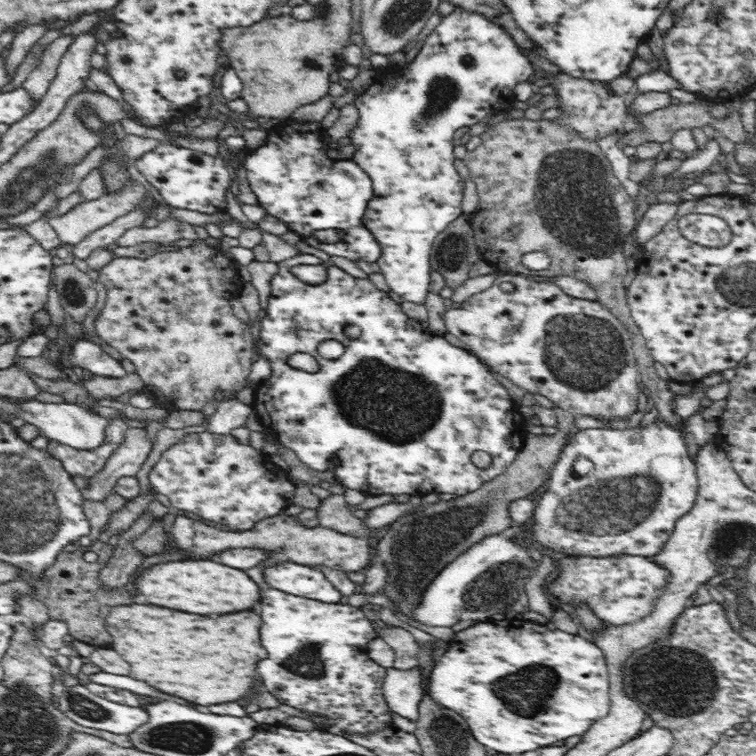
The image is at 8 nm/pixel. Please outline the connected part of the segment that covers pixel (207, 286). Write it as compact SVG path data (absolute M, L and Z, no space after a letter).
M197 239L194 246L180 248L180 250L164 251L146 260L140 258L114 258L107 266L104 266L98 273L98 282L106 288L106 302L104 309L94 323L94 329L97 336L104 342L110 344L121 353L122 358L127 358L134 364L135 372L138 373L145 386L153 386L158 394L159 405L173 410L197 410L200 411L209 400L223 397L233 397L234 392L240 393L246 386L250 386L249 374L252 363L257 356L257 344L252 339L249 332L249 324L240 321L234 314L230 300L238 299L239 293L243 289L242 278L239 277L236 264L224 254L223 250L218 247L207 246L206 241Z

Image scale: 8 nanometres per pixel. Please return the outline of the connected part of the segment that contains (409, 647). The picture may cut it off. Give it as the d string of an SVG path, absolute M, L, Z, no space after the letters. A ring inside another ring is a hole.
M388 622L378 623L378 636L382 637L395 652L394 668L410 670L418 667L418 654L421 646L412 633L400 626L390 626Z

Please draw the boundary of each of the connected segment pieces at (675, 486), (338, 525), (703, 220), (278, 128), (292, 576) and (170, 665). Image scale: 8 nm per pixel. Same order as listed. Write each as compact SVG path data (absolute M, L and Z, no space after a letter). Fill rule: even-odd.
M714 372L710 376L704 376L704 379L694 382L693 391L688 396L679 396L674 399L674 413L680 416L682 419L683 428L674 428L657 419L654 424L648 426L637 426L631 429L604 429L604 428L589 428L580 429L569 438L569 443L564 446L562 452L560 452L560 458L558 462L553 466L549 480L547 481L548 490L541 495L538 503L538 507L535 508L532 517L532 540L542 544L545 548L551 548L556 552L562 552L562 554L579 554L580 556L592 556L596 558L606 558L606 556L612 556L612 554L628 554L632 556L641 557L653 557L658 554L658 550L668 542L668 538L672 535L675 528L675 522L680 520L684 514L688 514L696 502L696 496L698 494L698 479L697 468L694 459L691 458L687 451L687 443L685 438L685 431L688 417L692 414L696 414L703 409L700 405L700 401L706 397L706 392L710 386L716 386L716 384L724 383L724 377L722 372Z
M332 494L326 499L322 499L322 504L318 509L318 523L323 528L336 530L341 534L354 535L368 539L371 530L367 528L362 519L353 515L352 511L346 507L344 494Z
M687 214L678 219L678 226L684 239L708 249L727 246L732 240L730 225L716 215Z
M289 118L268 130L267 140L263 145L249 152L240 163L246 168L250 188L256 194L258 204L287 224L292 232L303 238L306 244L326 252L330 256L339 256L353 262L378 262L382 256L382 248L375 236L362 224L369 200L374 196L371 178L352 159L330 159L326 155L328 149L340 147L337 142L324 147L323 139L326 128L320 122L298 122ZM316 230L344 230L343 238L330 245L322 243L314 237Z
M278 562L276 566L266 566L264 581L268 584L265 588L328 604L338 604L344 599L344 595L326 579L320 569L296 562Z
M130 604L114 606L106 616L106 630L112 637L110 645L132 668L130 676L146 680L166 694L190 700L194 704L220 704L234 702L246 696L256 680L256 664L266 658L266 650L260 644L262 620L256 612L244 610L226 616L194 616L180 610L166 610L152 604Z

